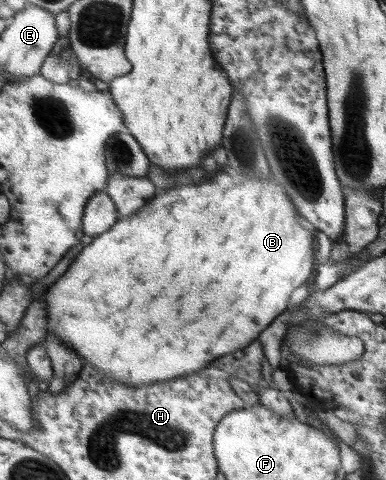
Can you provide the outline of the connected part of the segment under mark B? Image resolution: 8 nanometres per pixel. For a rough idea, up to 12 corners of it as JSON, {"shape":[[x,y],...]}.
{"shape":[[283,186],[159,191],[47,291],[139,386],[209,367],[315,269]]}

